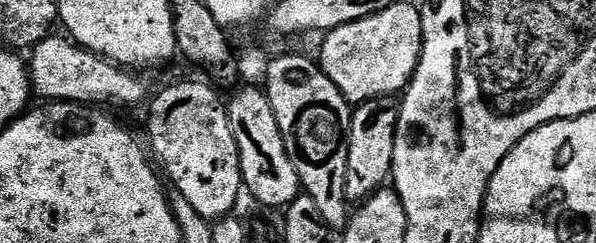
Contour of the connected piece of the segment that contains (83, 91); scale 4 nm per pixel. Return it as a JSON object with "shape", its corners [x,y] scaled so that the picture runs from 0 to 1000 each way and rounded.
{"shape":[[[79,148],[49,218],[50,358],[55,391],[70,407],[65,416],[178,436],[178,424],[232,428],[247,407],[245,346],[232,317],[237,309],[230,292],[190,263],[178,235],[134,198],[122,165],[104,148]]]}

